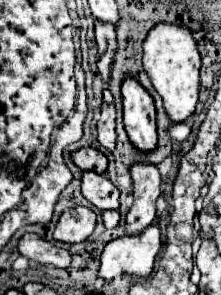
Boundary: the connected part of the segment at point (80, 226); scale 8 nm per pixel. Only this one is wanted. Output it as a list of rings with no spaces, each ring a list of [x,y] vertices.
[[[72,207],[60,215],[60,221],[54,229],[54,239],[62,243],[82,243],[86,241],[96,227],[96,215],[86,207]]]

